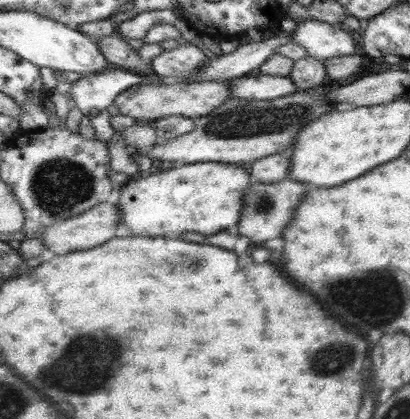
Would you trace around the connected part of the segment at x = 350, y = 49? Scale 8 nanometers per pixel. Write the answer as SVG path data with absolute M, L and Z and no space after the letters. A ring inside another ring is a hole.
M301 19L296 22L290 40L299 46L302 46L305 49L306 56L316 58L320 61L323 58L359 53L353 43L352 33L349 35L347 31L348 27L346 31L344 31L341 29L339 23L331 25L317 19Z

